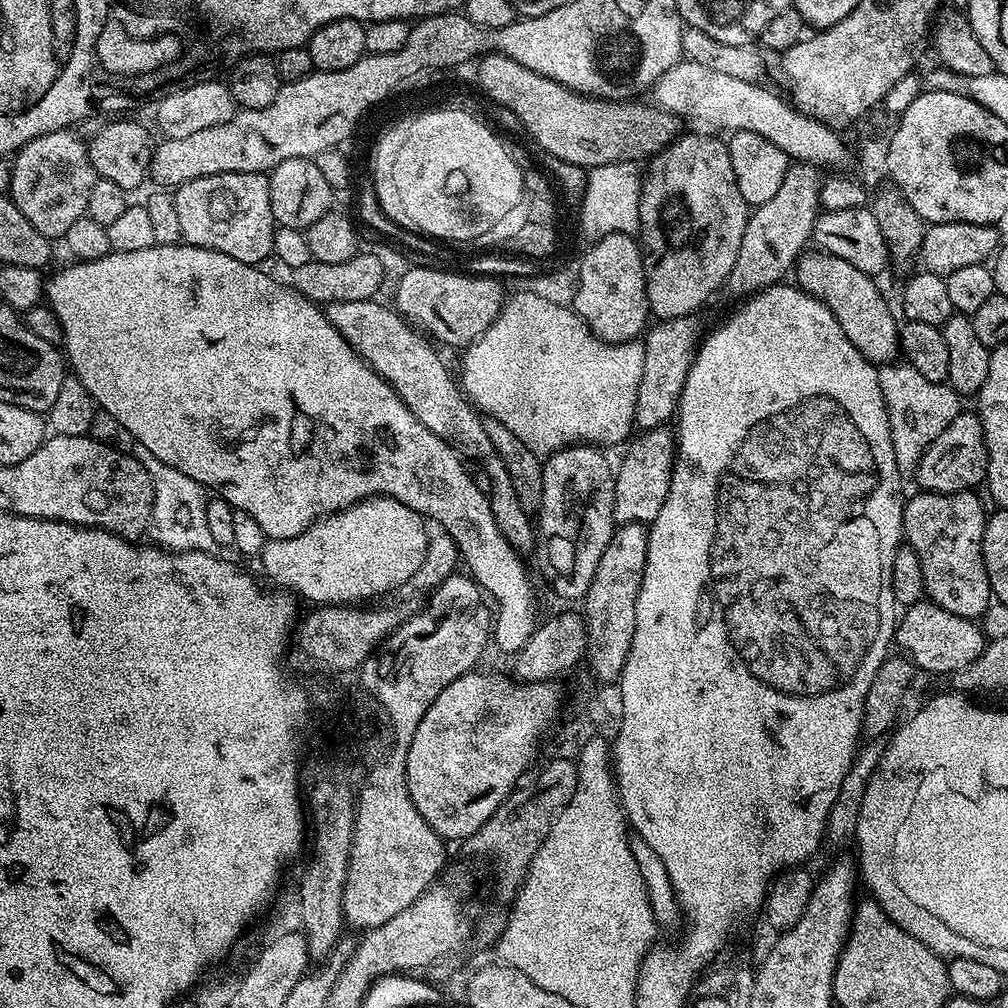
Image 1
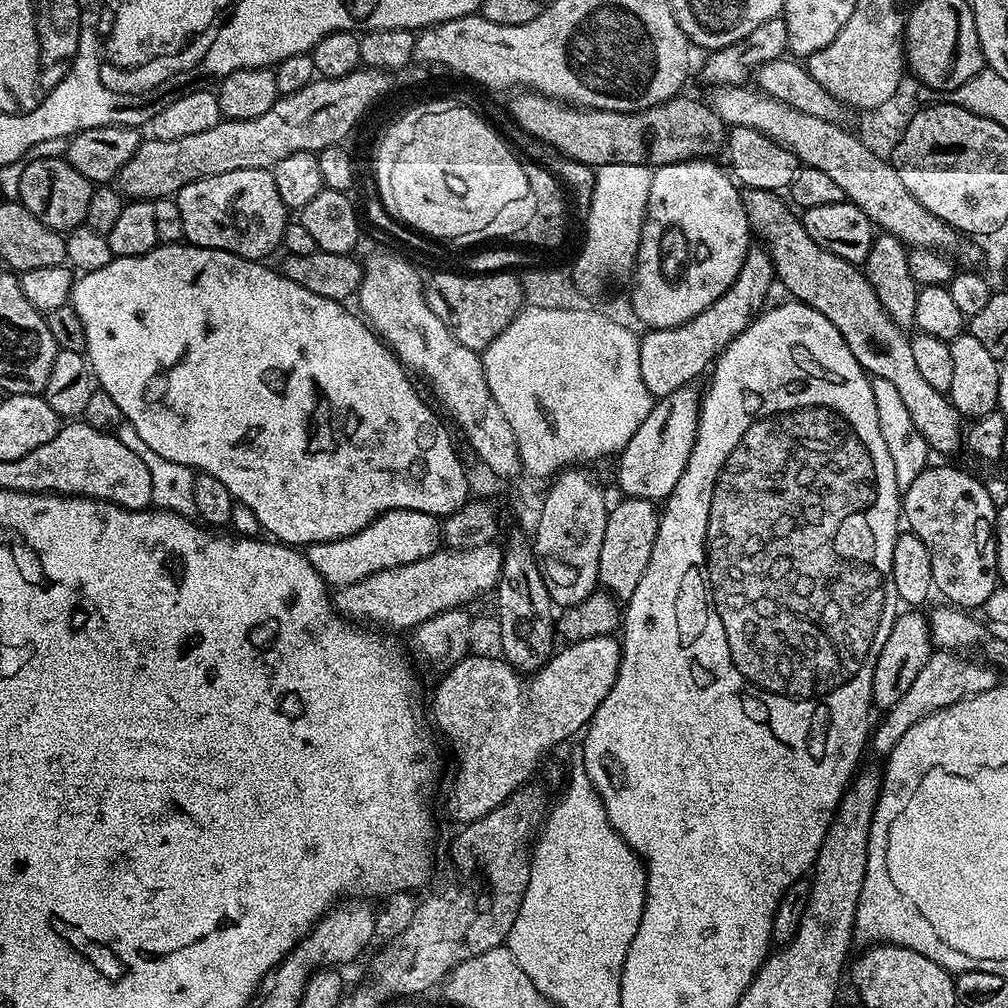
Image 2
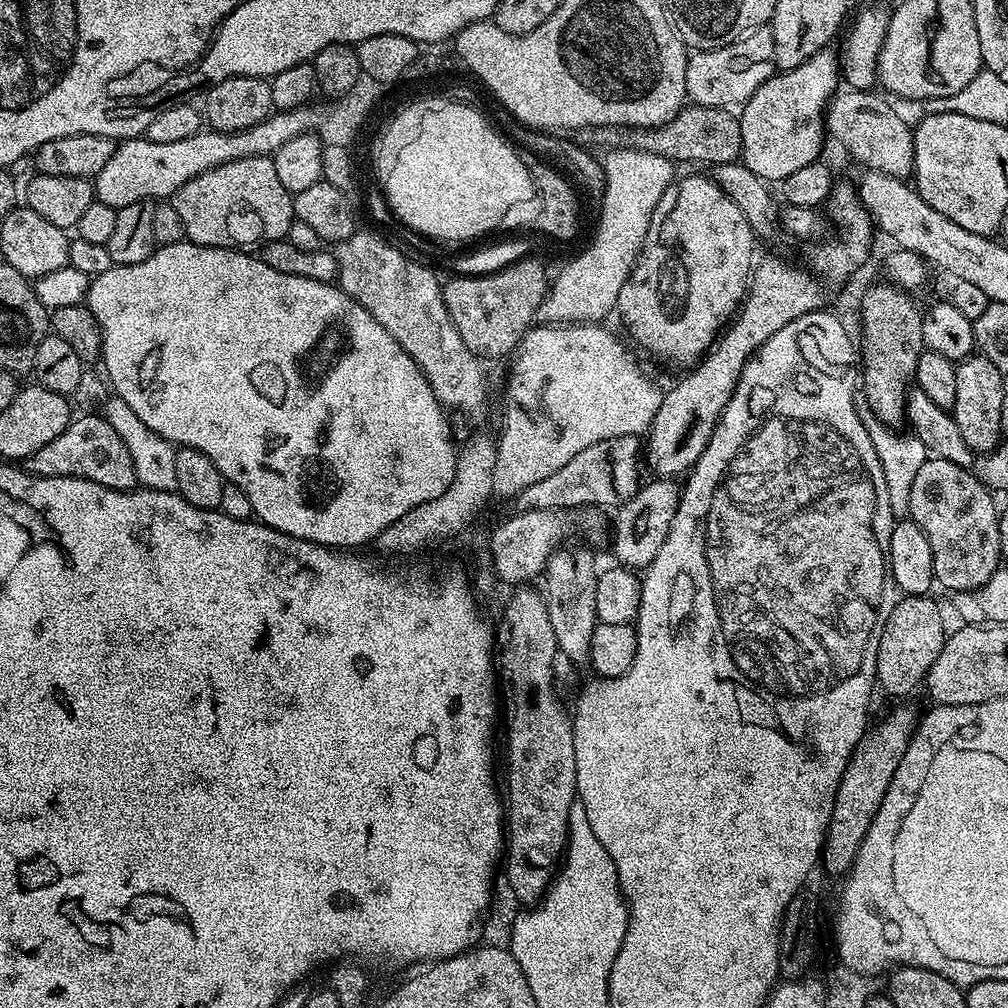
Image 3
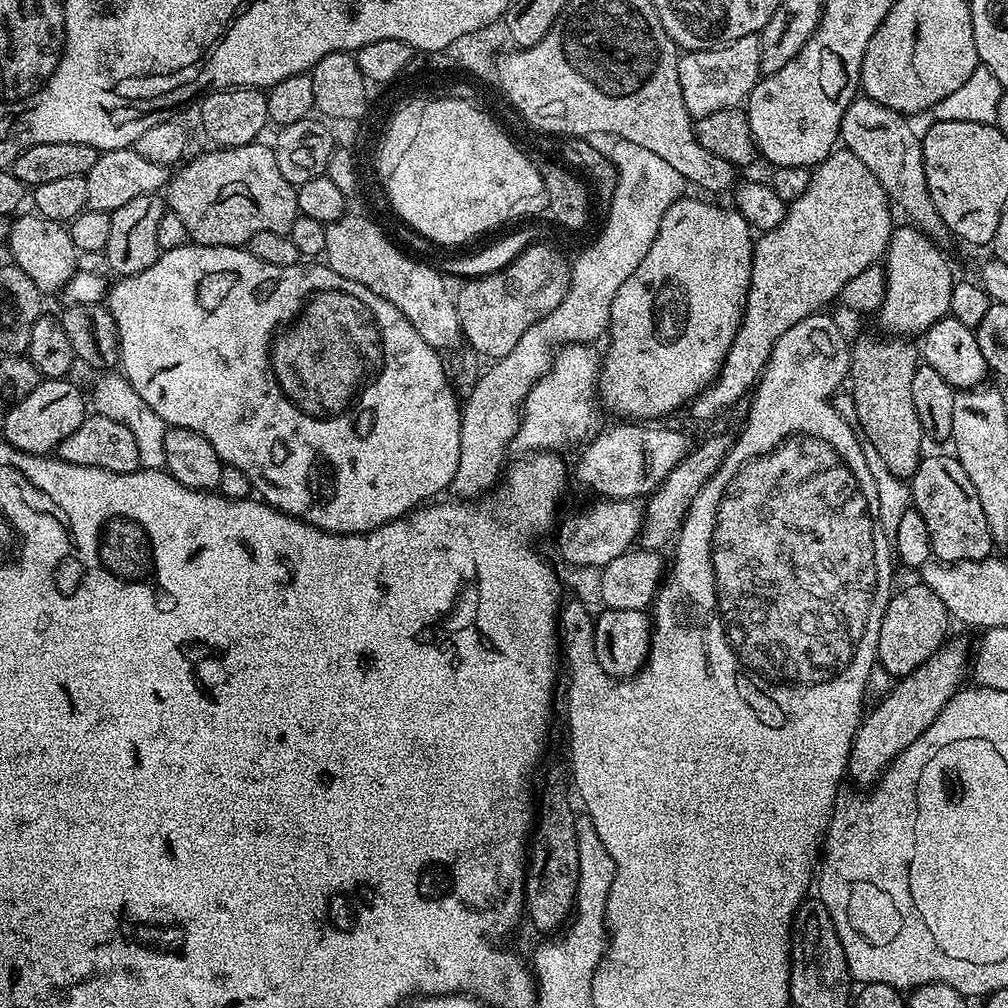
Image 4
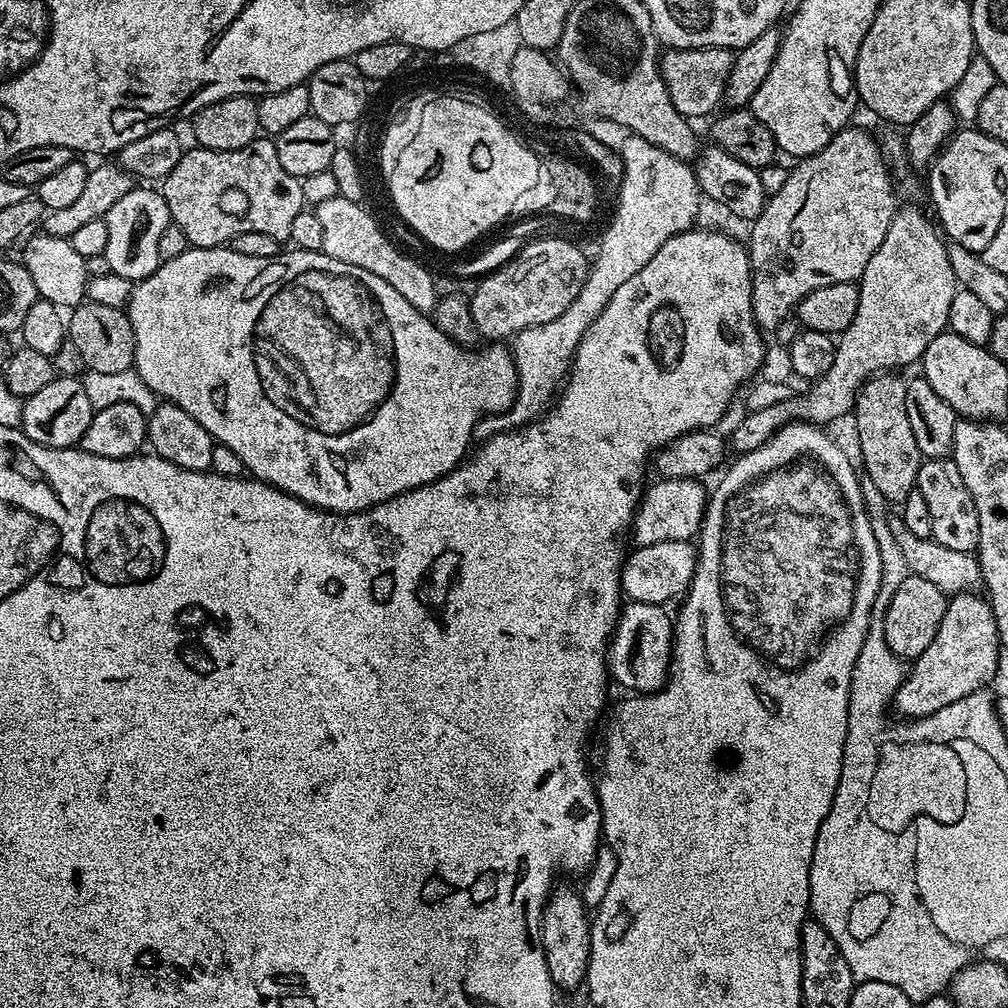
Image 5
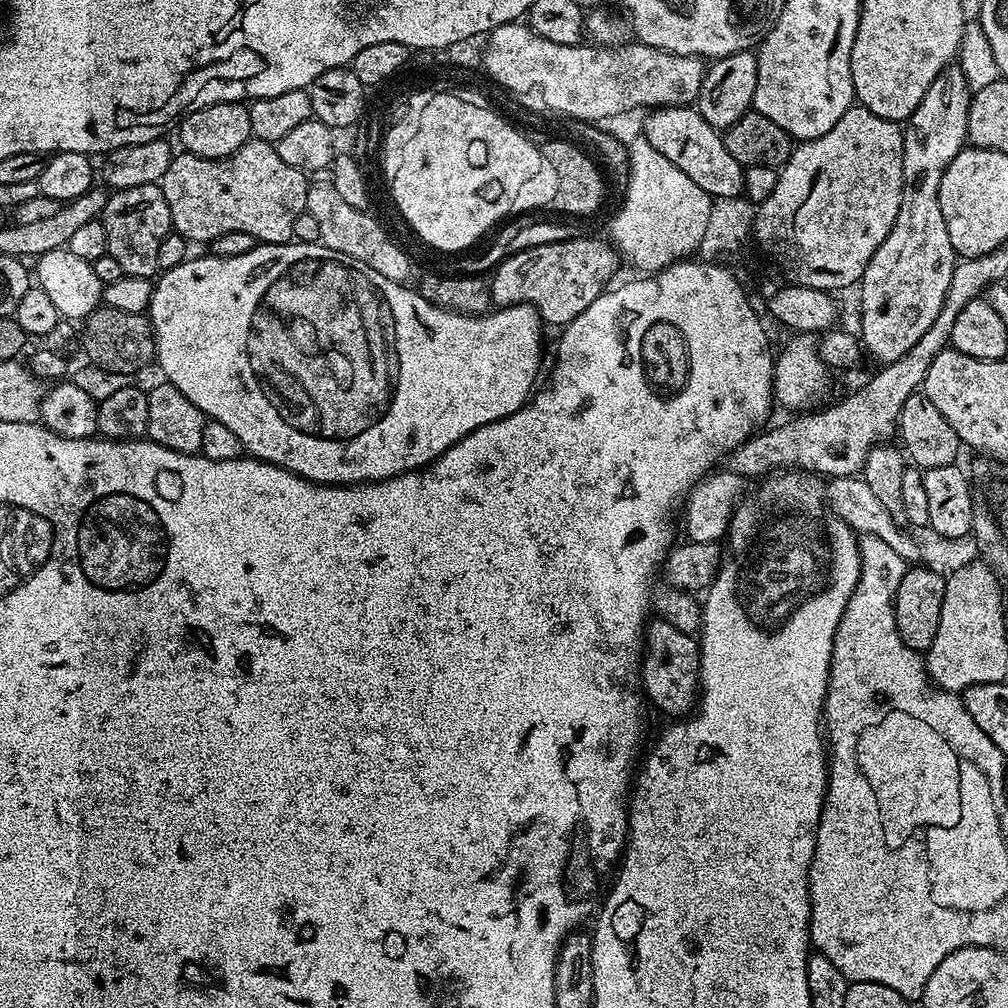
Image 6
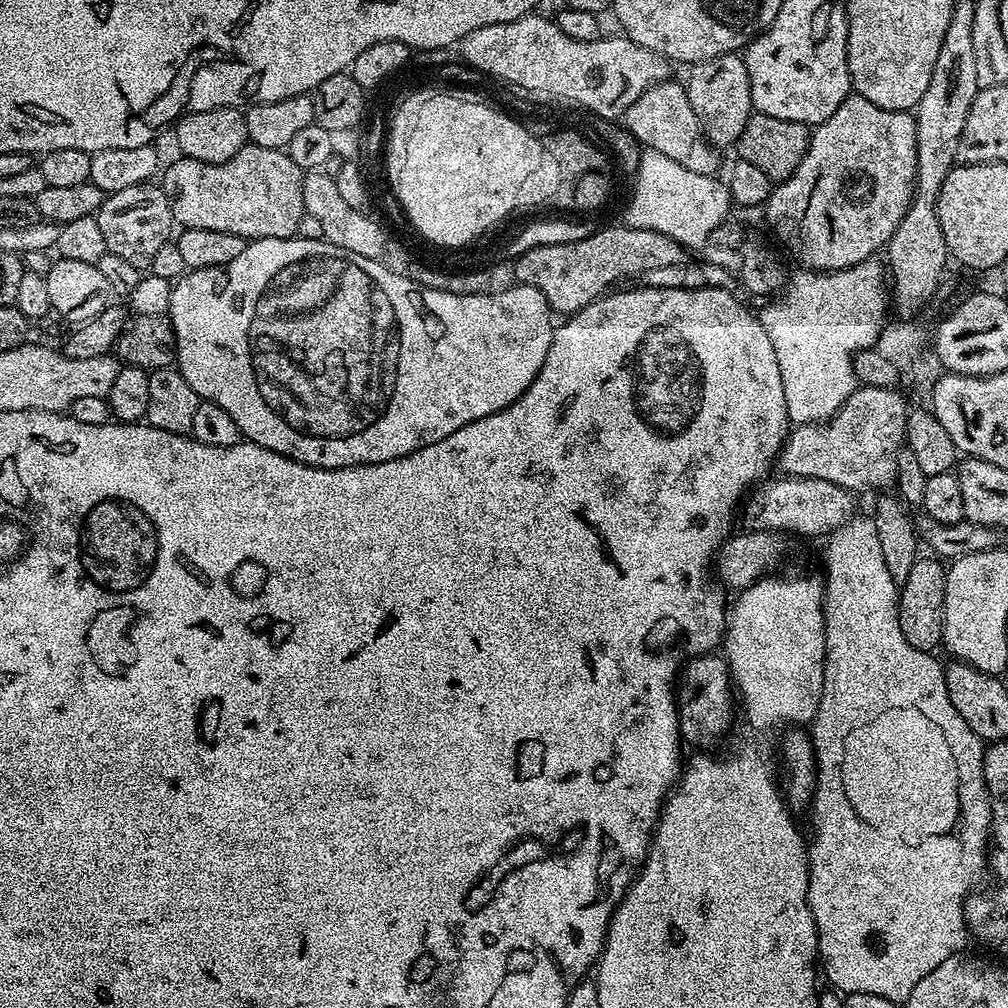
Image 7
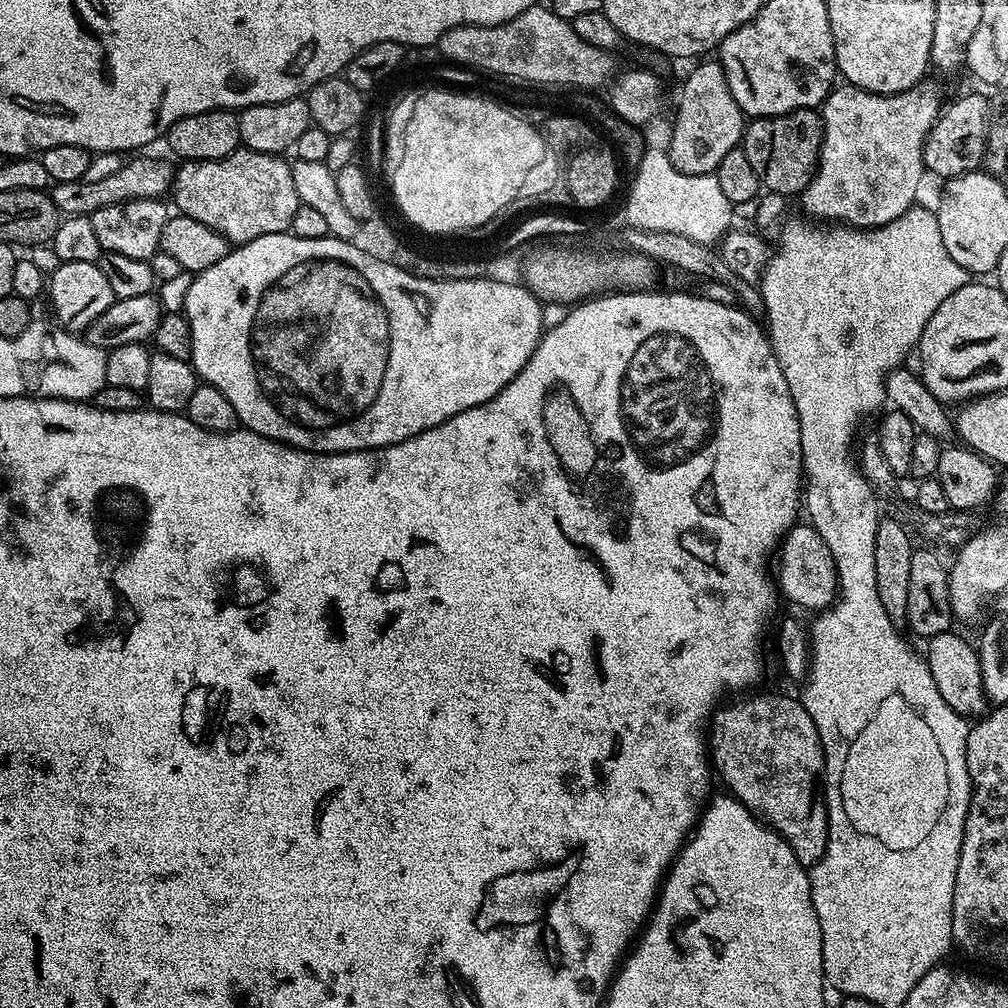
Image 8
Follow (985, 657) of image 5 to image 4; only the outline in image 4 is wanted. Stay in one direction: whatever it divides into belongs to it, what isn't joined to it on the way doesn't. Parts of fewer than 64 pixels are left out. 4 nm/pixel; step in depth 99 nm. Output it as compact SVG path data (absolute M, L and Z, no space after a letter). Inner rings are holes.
M945 642L940 645L940 649L930 658L926 658L926 662L922 662L922 666L918 666L918 670L914 670L910 674L899 677L895 681L896 684L888 692L888 697L877 706L876 709L869 711L867 715L861 719L858 730L854 734L854 742L852 749L848 755L847 779L853 780L853 785L864 786L860 784L868 784L872 786L883 776L888 765L898 758L898 754L902 754L902 750L906 750L906 746L910 746L925 730L934 722L934 718L938 718L938 714L942 714L942 710L946 706L946 702L950 702L950 698L955 692L959 692L965 683L964 672L970 668L970 652L963 648L960 644L951 644Z

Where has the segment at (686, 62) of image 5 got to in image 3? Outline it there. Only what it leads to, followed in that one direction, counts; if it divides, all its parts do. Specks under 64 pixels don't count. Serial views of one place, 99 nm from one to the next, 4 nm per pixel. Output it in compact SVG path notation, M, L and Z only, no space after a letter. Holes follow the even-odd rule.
M771 27L756 28L739 40L721 48L696 50L689 55L686 66L688 100L702 106L731 109L732 104L743 106L754 90L762 86L777 71L774 54L774 34Z

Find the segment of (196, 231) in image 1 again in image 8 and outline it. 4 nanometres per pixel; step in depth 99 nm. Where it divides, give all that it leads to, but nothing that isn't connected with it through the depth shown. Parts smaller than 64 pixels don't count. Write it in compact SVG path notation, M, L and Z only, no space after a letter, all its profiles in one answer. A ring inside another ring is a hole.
M241 146L221 160L198 160L184 162L179 166L181 168L175 169L170 189L174 208L176 203L175 211L210 226L210 230L225 236L229 245L239 246L266 234L278 234L291 229L294 214L301 203L298 190L294 190L292 165L287 159L284 161L279 155L262 154Z

